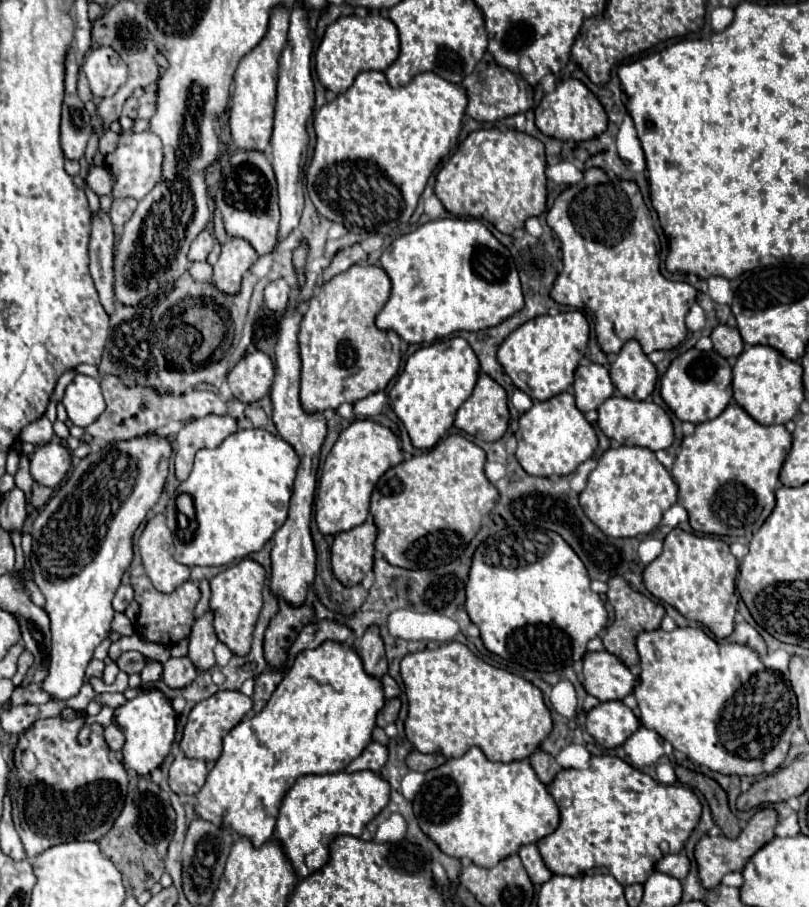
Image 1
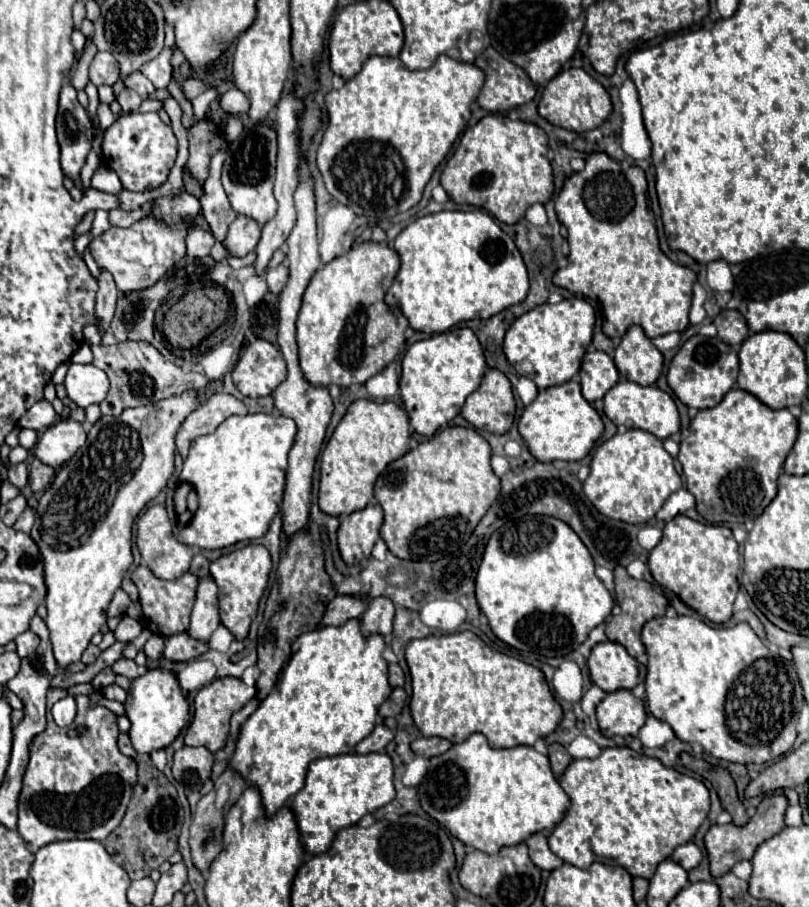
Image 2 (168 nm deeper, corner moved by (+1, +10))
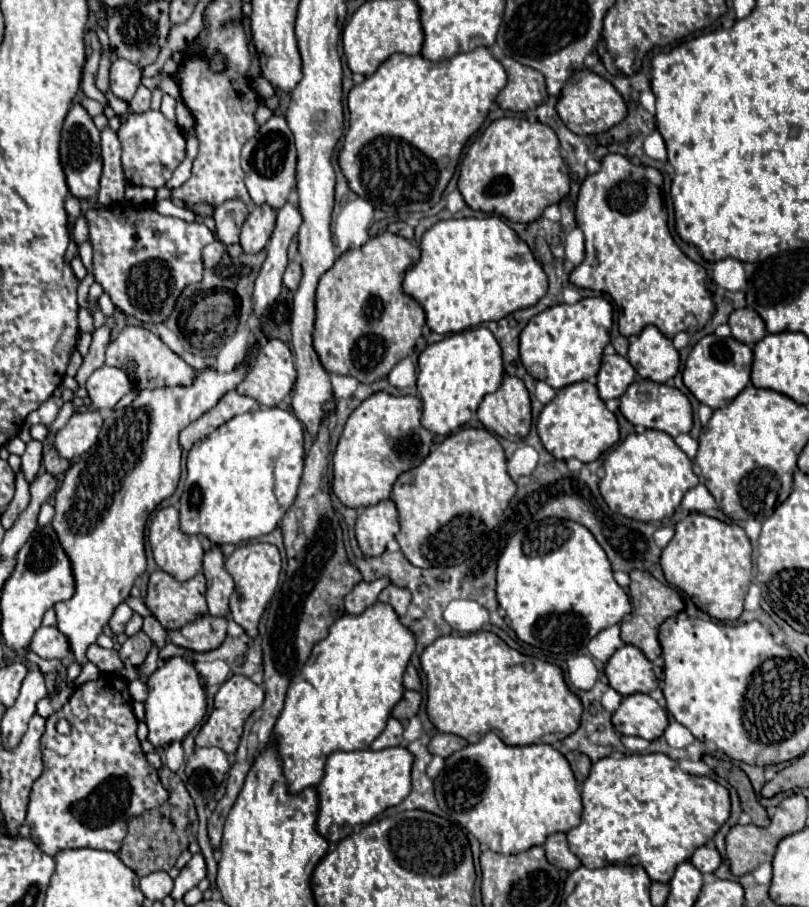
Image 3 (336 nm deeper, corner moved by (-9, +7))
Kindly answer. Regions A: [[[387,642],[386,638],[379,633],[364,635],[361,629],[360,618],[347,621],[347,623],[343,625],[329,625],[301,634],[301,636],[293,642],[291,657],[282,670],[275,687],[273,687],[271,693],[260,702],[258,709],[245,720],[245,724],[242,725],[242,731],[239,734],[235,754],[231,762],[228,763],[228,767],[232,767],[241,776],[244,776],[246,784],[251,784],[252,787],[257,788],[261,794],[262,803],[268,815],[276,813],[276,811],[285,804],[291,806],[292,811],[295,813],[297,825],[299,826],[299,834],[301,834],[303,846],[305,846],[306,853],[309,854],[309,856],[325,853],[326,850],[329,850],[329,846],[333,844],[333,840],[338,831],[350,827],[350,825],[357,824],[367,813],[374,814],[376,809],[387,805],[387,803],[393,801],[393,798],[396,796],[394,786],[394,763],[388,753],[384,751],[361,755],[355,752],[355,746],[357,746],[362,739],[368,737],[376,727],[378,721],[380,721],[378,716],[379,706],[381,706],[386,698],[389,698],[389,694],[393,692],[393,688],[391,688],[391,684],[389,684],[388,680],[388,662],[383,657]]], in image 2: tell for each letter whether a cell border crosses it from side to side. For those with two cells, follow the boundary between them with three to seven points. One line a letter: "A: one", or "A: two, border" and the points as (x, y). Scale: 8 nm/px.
A: two, border (354, 752), (315, 758), (307, 767), (304, 785), (289, 800), (289, 803)

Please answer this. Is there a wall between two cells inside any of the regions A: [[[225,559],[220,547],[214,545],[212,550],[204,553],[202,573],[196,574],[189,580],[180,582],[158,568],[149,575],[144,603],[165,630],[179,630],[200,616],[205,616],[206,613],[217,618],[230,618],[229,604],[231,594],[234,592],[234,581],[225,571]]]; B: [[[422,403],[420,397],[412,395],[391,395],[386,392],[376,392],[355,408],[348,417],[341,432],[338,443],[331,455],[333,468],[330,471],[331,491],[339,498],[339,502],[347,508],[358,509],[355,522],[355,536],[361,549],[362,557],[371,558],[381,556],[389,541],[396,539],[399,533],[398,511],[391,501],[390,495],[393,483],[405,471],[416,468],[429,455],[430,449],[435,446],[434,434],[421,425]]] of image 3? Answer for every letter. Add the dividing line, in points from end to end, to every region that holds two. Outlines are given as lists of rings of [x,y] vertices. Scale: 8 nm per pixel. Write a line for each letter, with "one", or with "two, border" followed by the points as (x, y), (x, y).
A: two, border (202, 572), (205, 578), (205, 602), (208, 612)
B: two, border (389, 499), (383, 499), (359, 510)

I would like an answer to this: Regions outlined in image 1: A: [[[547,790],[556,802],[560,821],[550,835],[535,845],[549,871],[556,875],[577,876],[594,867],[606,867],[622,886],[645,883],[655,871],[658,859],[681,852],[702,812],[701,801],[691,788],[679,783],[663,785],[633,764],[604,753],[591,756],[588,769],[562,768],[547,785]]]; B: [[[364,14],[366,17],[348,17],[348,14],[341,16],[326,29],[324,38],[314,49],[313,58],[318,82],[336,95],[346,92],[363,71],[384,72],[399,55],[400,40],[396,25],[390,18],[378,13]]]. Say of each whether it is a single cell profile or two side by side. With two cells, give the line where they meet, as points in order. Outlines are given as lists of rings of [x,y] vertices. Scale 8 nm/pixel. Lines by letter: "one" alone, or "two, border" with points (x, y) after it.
A: one
B: one

